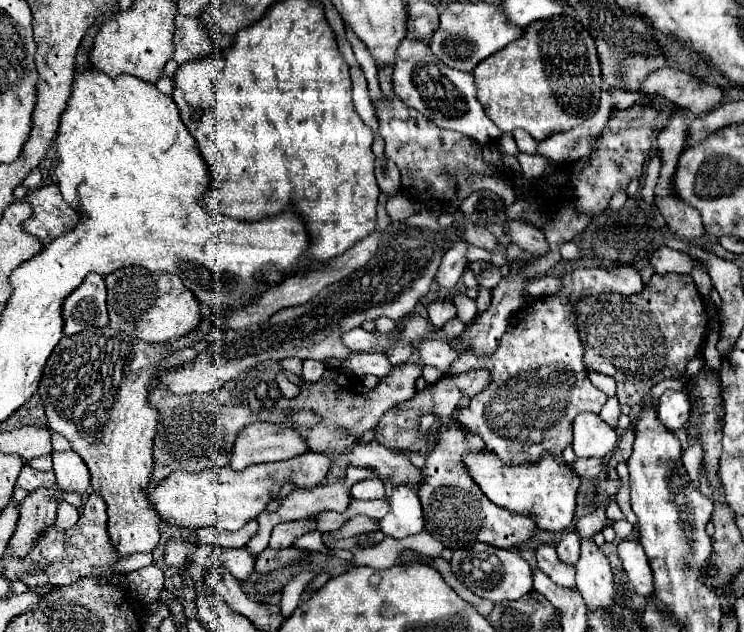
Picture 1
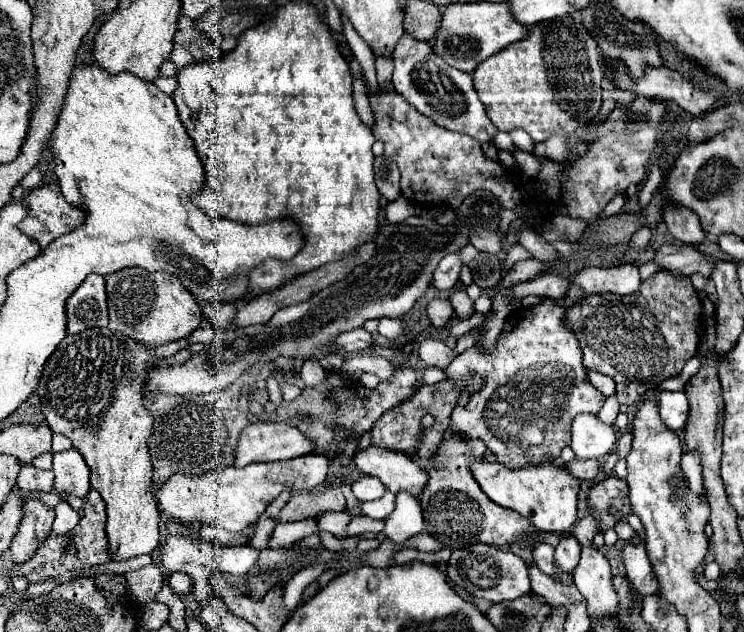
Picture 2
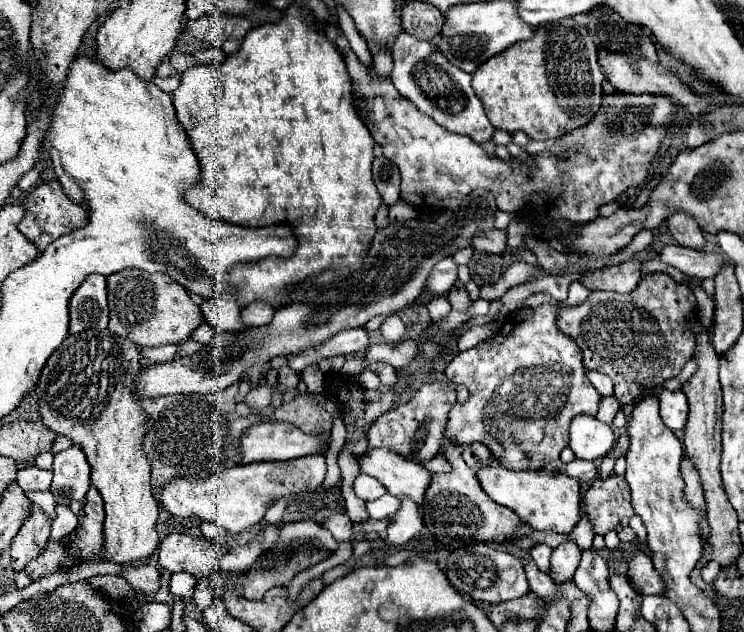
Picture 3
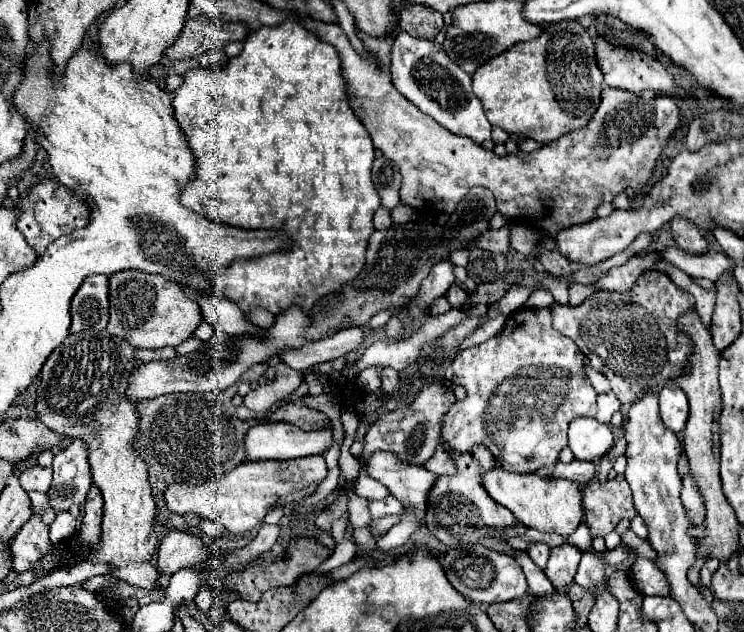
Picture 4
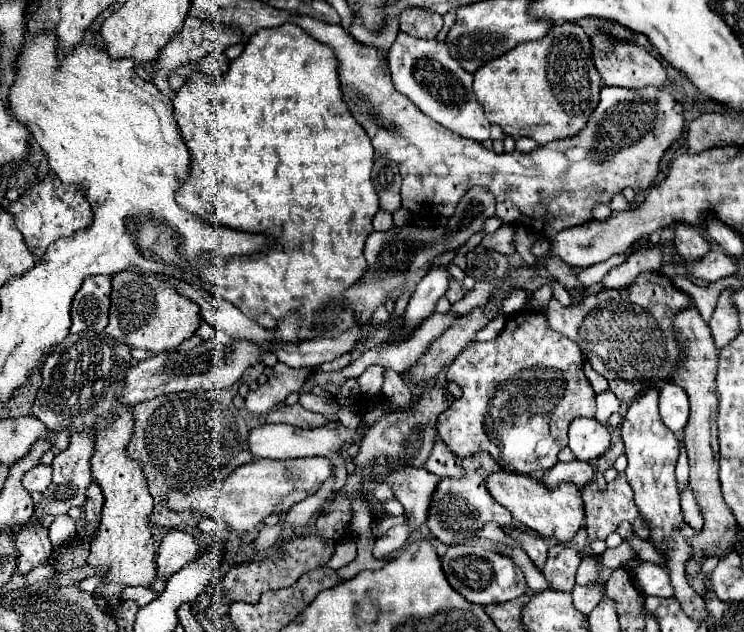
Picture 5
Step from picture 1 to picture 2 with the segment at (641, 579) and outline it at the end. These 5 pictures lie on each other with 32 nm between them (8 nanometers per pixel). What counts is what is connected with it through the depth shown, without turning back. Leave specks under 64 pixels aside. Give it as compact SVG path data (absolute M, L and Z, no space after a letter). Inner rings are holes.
M624 542L620 556L626 566L626 578L630 582L630 588L638 592L640 596L656 594L658 584L656 584L656 576L652 572L652 564L648 560L644 546L634 542Z

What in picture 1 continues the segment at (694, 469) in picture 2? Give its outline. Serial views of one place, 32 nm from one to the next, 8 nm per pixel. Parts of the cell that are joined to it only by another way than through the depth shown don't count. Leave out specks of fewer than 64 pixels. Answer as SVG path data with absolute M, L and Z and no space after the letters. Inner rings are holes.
M688 436L686 448L682 452L682 464L688 470L692 484L698 488L698 472L702 466L702 442L698 436Z

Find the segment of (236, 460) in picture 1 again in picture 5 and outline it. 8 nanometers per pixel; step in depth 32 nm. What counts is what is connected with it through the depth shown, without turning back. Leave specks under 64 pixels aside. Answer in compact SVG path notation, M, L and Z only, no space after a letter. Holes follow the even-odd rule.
M264 424L256 426L248 436L248 450L252 458L274 458L274 460L288 460L288 458L306 458L306 456L326 456L332 450L340 450L346 442L356 442L360 438L360 430L350 432L342 426L338 428L314 428L314 430L300 430L290 424Z

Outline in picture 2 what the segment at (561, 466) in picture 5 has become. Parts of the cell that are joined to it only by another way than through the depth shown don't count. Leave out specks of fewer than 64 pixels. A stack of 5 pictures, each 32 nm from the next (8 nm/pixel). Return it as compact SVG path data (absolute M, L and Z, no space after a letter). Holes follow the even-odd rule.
M576 458L570 464L566 464L566 468L580 480L594 480L600 472L600 462L596 458L590 458L590 460Z

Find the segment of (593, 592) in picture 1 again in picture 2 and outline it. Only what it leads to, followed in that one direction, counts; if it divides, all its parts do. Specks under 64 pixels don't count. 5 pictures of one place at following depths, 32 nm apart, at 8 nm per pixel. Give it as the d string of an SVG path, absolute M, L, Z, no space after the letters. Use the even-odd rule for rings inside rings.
M582 546L582 556L574 568L574 584L588 602L588 614L608 616L618 606L618 594L612 586L612 572L606 556L594 546Z

